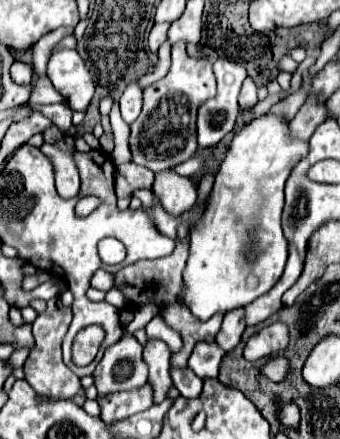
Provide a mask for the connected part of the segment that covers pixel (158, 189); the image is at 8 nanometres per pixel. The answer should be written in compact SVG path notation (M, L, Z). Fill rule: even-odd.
M161 171L155 175L153 195L169 215L179 217L195 205L197 187L189 177L181 177L173 171Z

